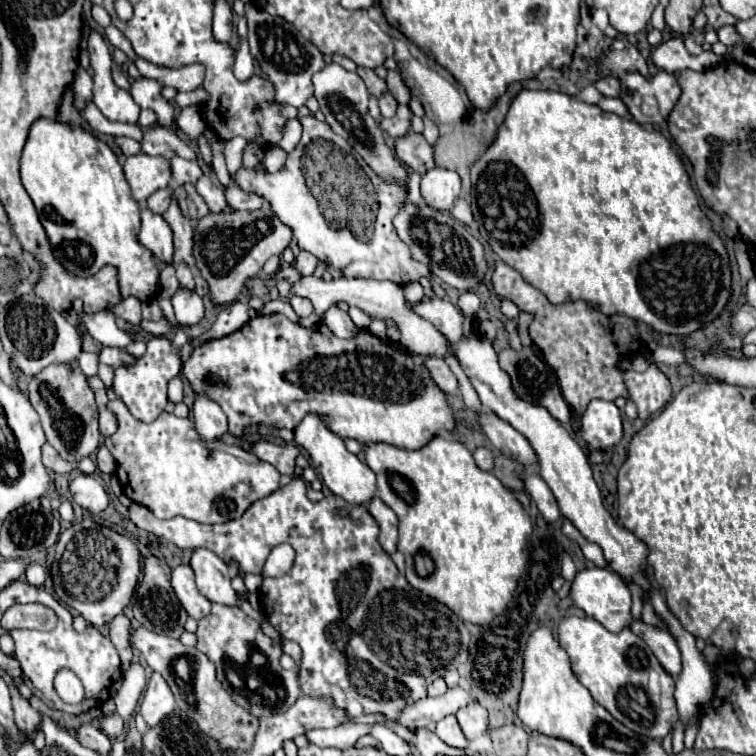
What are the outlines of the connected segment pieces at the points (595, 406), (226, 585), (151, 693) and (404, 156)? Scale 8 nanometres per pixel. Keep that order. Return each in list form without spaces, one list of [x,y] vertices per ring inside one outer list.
[[[592,400],[582,416],[580,436],[592,448],[608,448],[622,438],[622,412],[614,402]]]
[[[198,548],[192,554],[190,566],[196,574],[196,586],[210,602],[224,606],[238,606],[238,594],[230,586],[226,562],[206,548]]]
[[[154,672],[154,676],[150,678],[150,682],[146,686],[142,702],[140,702],[140,714],[144,716],[146,724],[150,728],[154,728],[172,710],[174,710],[174,696],[172,696],[166,680],[158,672]]]
[[[406,134],[396,140],[396,156],[402,164],[416,170],[418,174],[426,174],[434,168],[432,146],[426,142],[422,134]]]

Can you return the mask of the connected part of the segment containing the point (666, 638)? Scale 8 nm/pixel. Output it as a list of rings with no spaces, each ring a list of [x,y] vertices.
[[[632,620],[630,630],[634,634],[638,634],[648,646],[650,650],[656,654],[656,658],[660,660],[660,664],[664,666],[664,670],[672,676],[678,676],[682,670],[682,662],[680,662],[680,650],[676,646],[676,640],[662,628],[658,626],[650,626],[644,624],[642,620]]]

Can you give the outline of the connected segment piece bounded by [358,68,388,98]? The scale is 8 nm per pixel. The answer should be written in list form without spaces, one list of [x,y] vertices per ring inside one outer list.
[[[358,68],[358,76],[360,76],[360,78],[364,80],[364,84],[368,86],[368,92],[370,92],[372,96],[376,96],[376,98],[380,98],[380,96],[388,90],[386,80],[382,80],[380,76],[376,76],[376,72],[370,70],[370,68]]]

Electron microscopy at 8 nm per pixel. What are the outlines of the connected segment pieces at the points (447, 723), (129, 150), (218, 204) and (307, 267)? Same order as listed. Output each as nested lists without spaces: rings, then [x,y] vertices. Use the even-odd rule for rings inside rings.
[[[446,716],[444,720],[440,720],[436,724],[436,734],[448,746],[454,746],[454,748],[466,748],[468,746],[468,740],[464,738],[464,734],[456,722],[456,716]]]
[[[118,136],[114,138],[116,146],[126,154],[126,156],[134,156],[134,154],[140,154],[140,144],[132,138],[124,138],[124,136]]]
[[[202,176],[196,182],[196,192],[204,198],[204,202],[208,204],[210,212],[222,212],[226,208],[226,198],[224,198],[224,190],[218,188],[210,178]]]
[[[302,250],[302,252],[296,256],[296,260],[294,260],[294,266],[296,266],[296,270],[298,270],[302,276],[314,274],[316,264],[318,264],[318,258],[316,258],[314,254],[306,252],[306,250]]]

